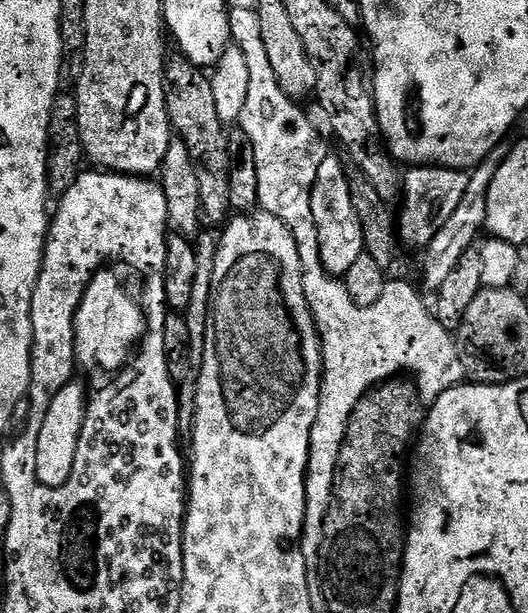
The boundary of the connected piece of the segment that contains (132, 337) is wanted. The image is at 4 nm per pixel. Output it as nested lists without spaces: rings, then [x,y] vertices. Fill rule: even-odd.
[[[101,271],[92,274],[82,303],[76,312],[76,360],[88,369],[101,369],[115,374],[124,368],[143,338],[146,318],[141,302],[124,290],[116,273]]]

